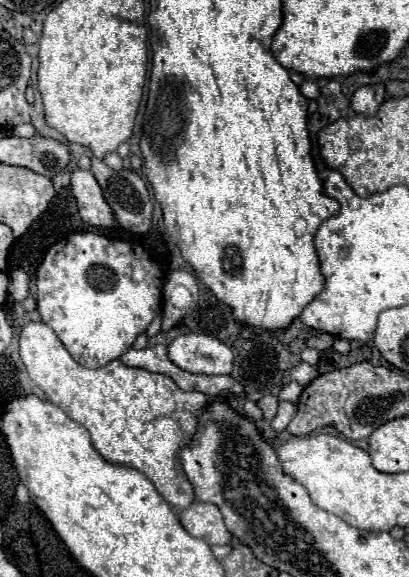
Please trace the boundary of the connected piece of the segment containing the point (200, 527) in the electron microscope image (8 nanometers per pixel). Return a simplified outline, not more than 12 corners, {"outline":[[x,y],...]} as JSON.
{"outline":[[194,501],[178,511],[180,525],[208,545],[232,535],[212,503]]}

